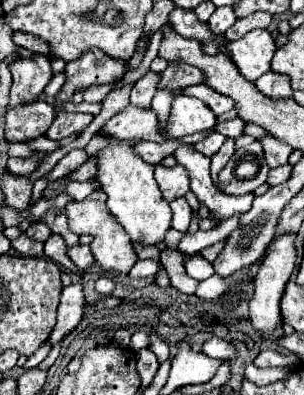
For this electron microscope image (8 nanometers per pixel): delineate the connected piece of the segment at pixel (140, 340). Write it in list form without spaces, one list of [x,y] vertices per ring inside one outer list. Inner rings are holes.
[[[142,330],[142,331],[137,331],[134,333],[131,337],[131,349],[133,350],[139,350],[142,348],[148,348],[149,347],[149,332]]]

